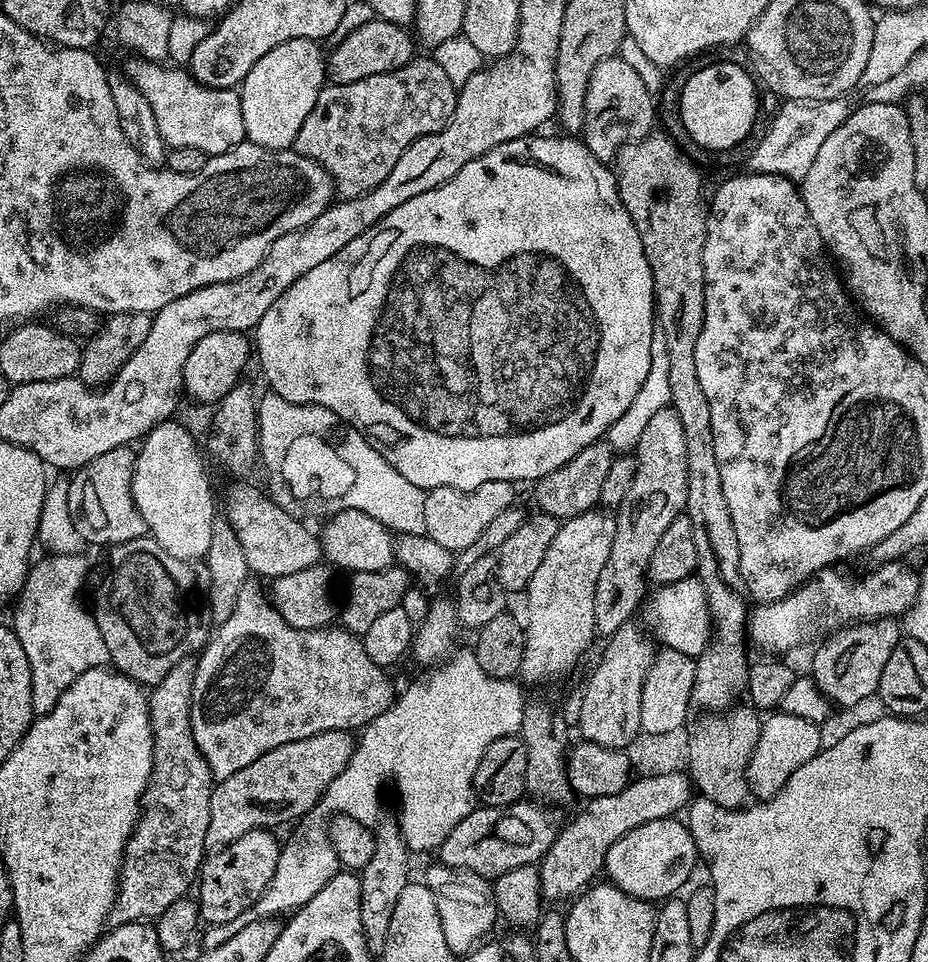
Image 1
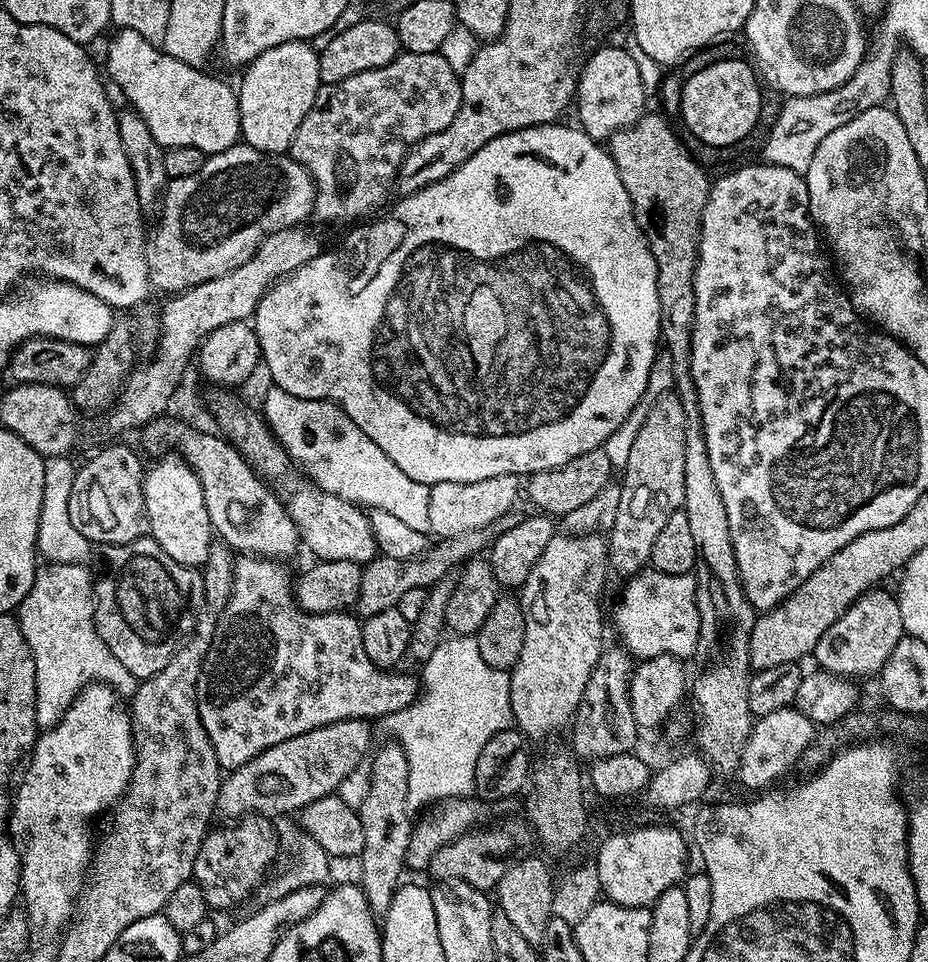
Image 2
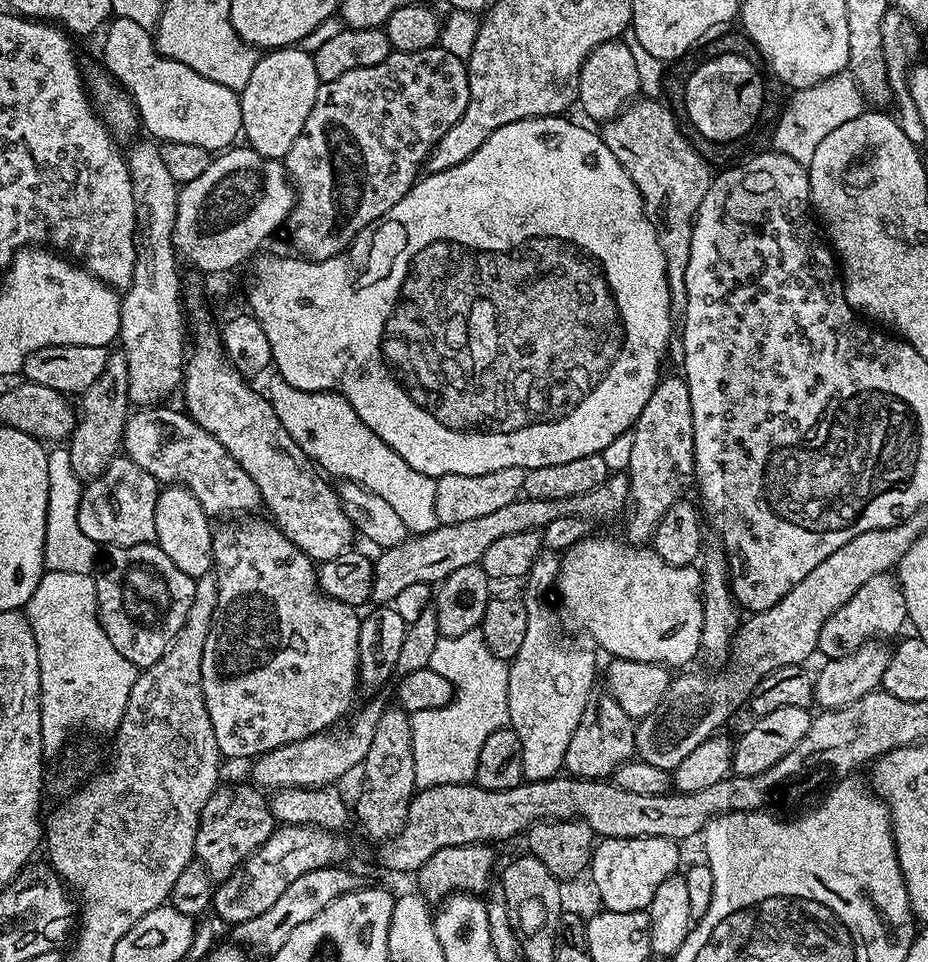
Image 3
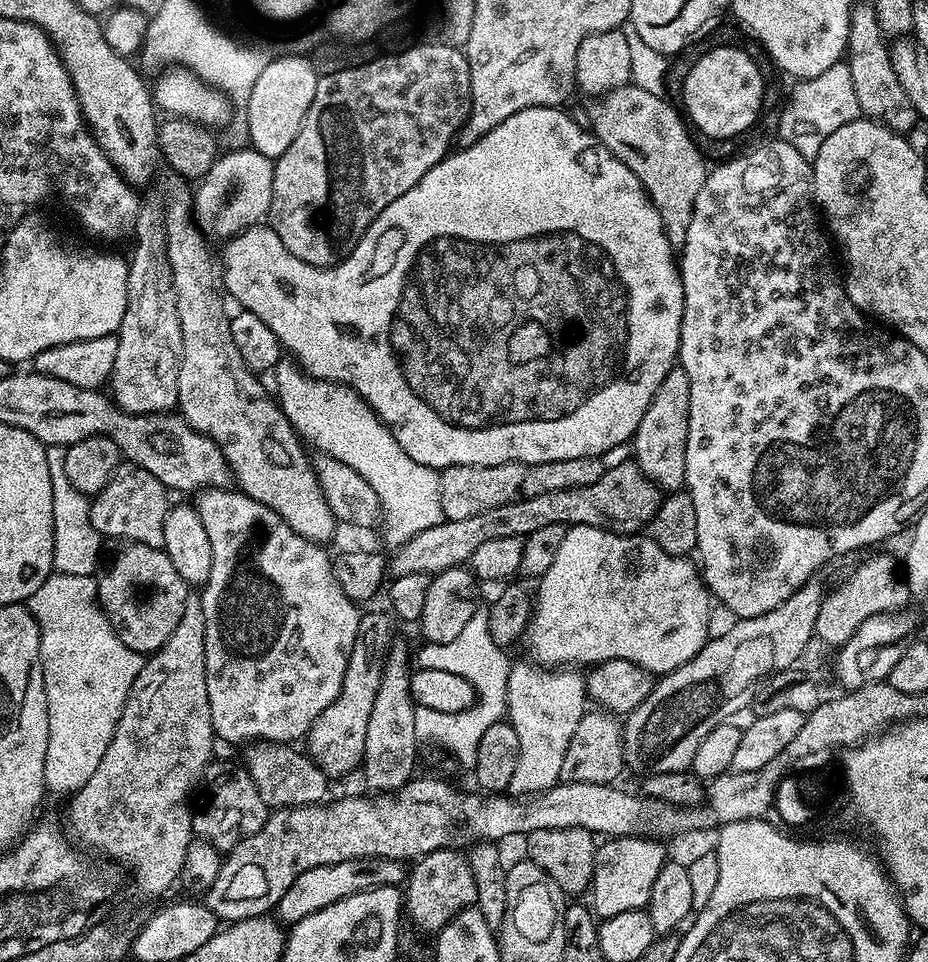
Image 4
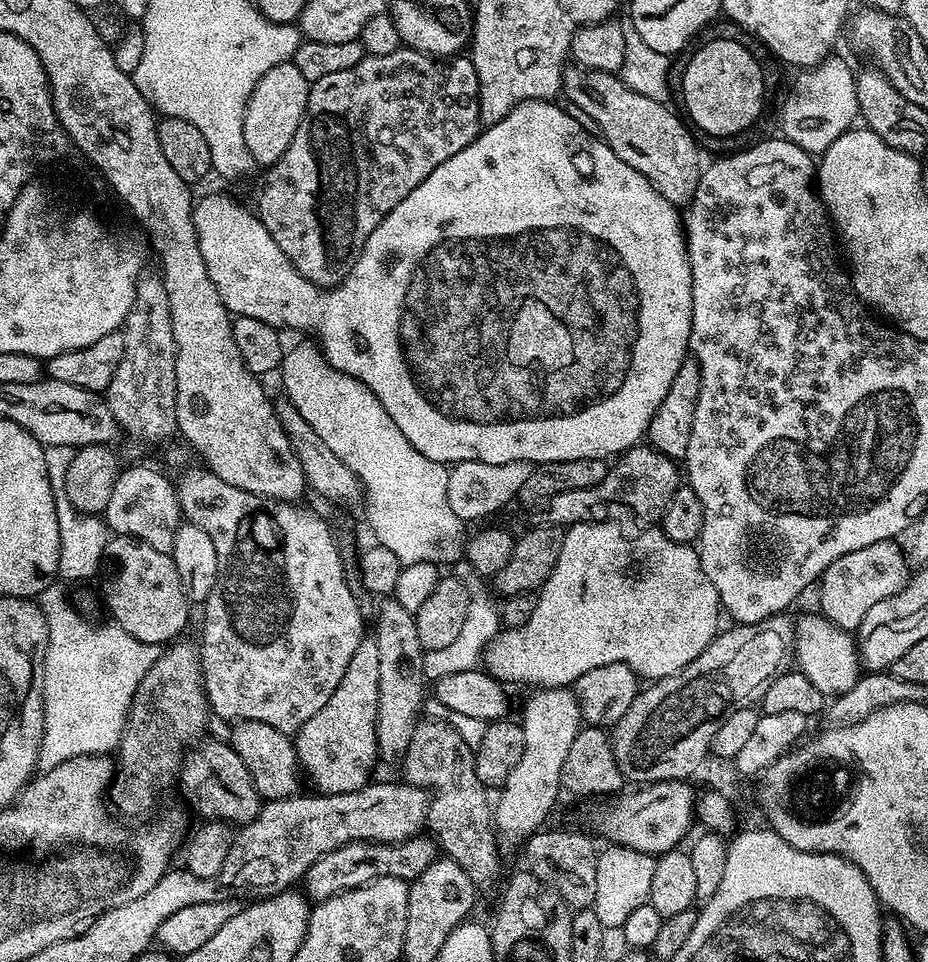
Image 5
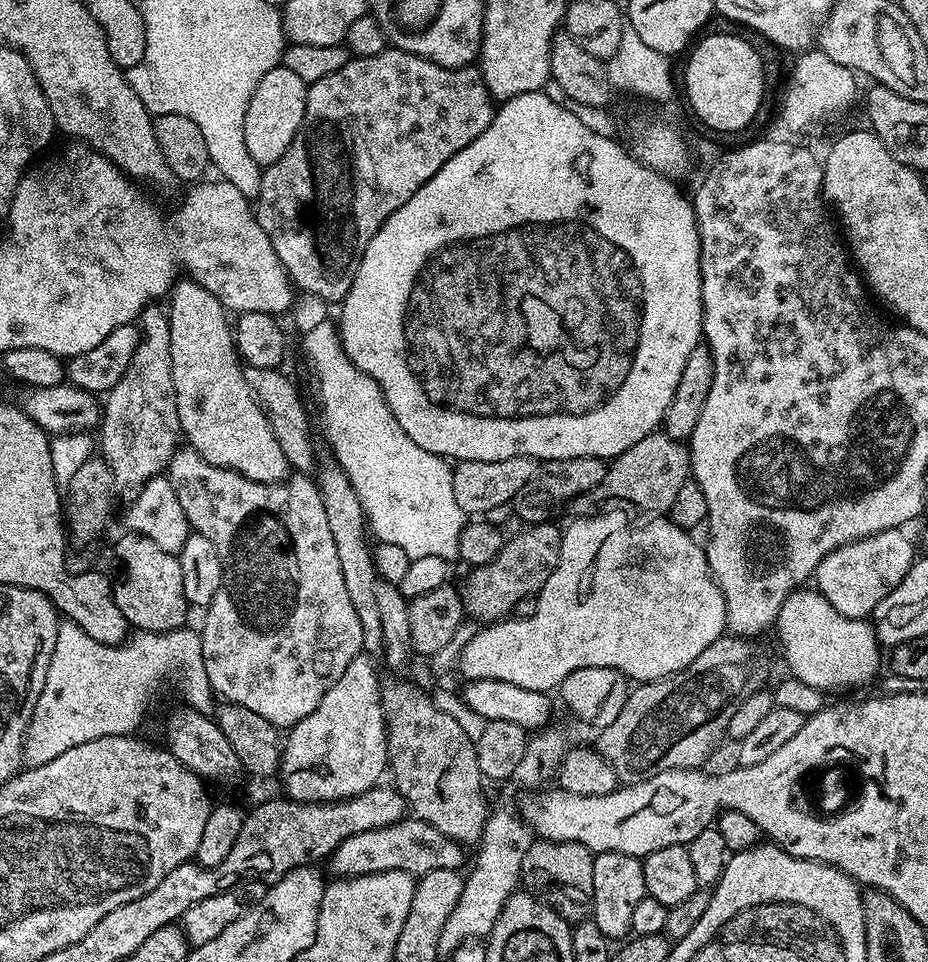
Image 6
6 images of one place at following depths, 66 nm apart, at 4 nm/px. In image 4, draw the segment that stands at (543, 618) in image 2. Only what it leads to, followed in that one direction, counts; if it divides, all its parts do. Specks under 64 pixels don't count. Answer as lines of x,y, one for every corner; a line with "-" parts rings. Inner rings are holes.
513,663
506,682
506,720
518,734
518,766
510,778
508,792
517,798
537,796
561,783
562,761
566,759
570,738
574,738
574,730
582,722
589,703
586,680
576,673
579,671
527,663

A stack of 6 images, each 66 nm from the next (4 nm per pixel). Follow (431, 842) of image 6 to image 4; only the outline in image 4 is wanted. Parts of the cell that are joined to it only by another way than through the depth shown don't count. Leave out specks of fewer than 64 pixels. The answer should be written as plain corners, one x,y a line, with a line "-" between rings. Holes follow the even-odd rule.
363,856
346,862
314,866
310,870
306,870
306,874
298,874
298,878
294,878
294,886
290,886
290,890
286,890
286,894
282,894
280,903
276,905
274,912
285,925
291,926
318,910
326,910
326,906
330,906
342,898
350,898
350,894
358,894
365,888
380,888
383,884
400,886
405,883
405,880
405,865
401,861
390,858

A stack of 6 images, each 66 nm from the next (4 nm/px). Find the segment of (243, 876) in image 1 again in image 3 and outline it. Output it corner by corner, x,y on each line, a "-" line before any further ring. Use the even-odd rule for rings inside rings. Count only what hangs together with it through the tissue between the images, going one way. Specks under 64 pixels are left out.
254,786
224,787
217,787
215,794
206,802
198,822
196,839
195,859
208,871
208,877
214,882
228,880
239,872
244,867
244,861
259,850
278,826
263,791

